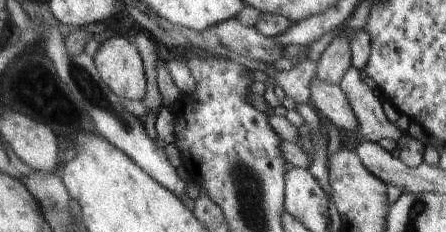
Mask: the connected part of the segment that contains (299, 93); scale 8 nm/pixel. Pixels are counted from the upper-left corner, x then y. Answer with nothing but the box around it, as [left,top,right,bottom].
[265,58,317,104]

